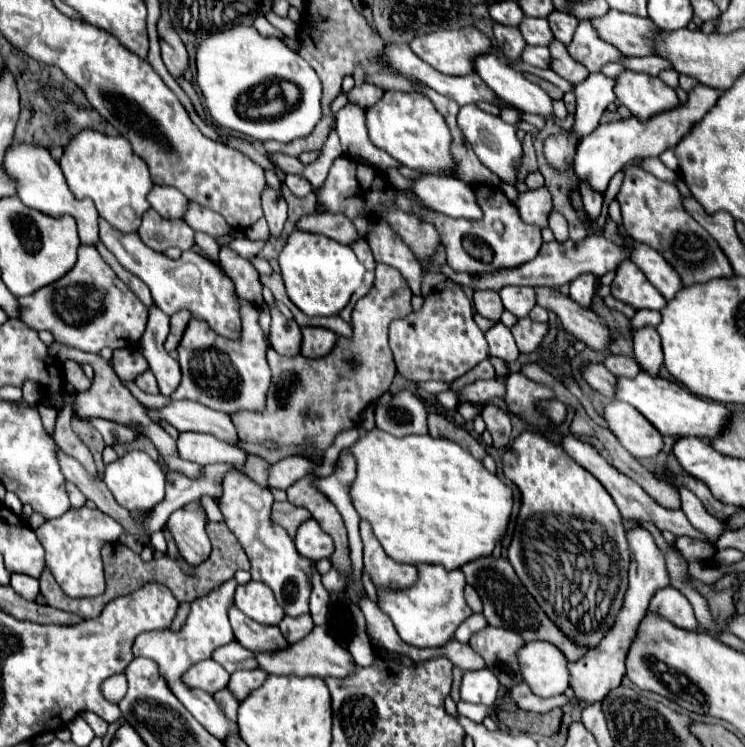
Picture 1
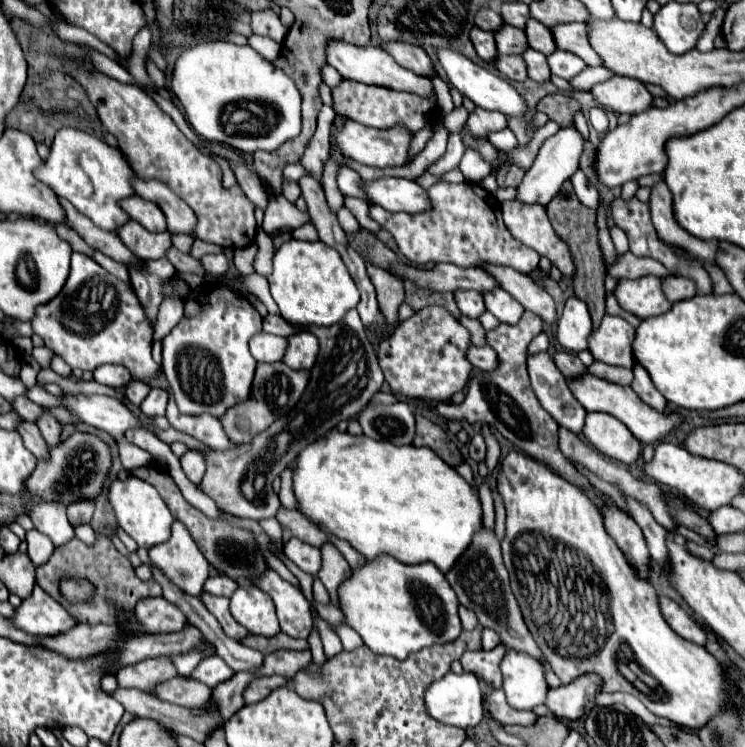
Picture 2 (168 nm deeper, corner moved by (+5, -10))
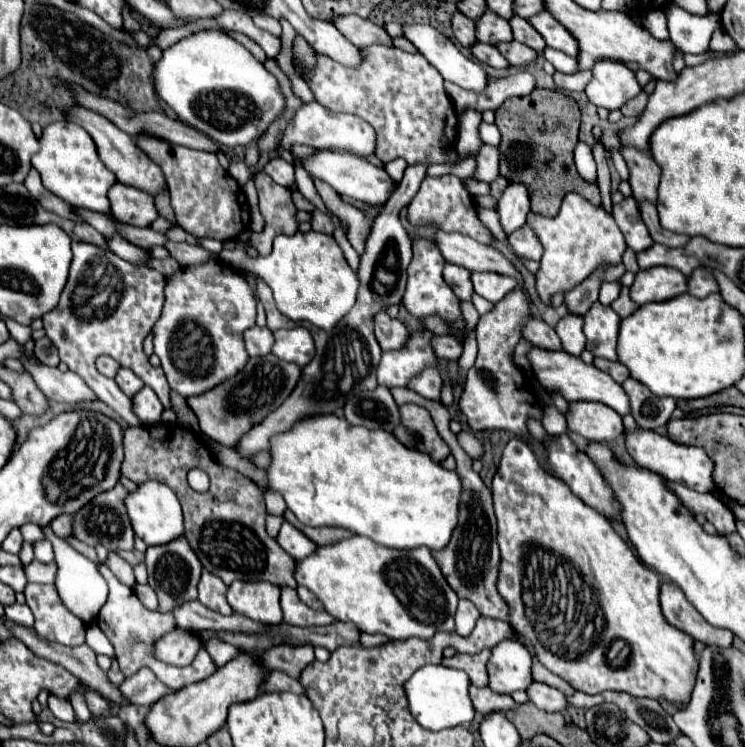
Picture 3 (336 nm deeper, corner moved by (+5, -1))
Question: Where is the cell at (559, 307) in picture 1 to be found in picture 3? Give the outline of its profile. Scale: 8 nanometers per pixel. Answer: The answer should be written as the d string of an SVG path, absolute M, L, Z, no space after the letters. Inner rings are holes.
M441 229L435 231L435 243L447 263L455 263L469 271L493 271L511 275L517 279L519 287L523 285L523 279L515 271L515 267L491 245L477 243L475 239L465 237L461 233L443 233Z

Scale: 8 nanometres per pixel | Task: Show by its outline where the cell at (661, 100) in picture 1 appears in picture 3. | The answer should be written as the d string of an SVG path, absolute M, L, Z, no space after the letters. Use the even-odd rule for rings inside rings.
M599 61L591 71L593 79L587 85L587 99L597 107L615 111L641 93L635 73L623 63Z

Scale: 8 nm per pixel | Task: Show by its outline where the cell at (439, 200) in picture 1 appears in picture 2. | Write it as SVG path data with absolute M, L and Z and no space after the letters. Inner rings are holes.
M381 178L375 182L365 182L367 196L373 204L383 206L393 212L419 214L431 210L431 198L417 182L405 178Z

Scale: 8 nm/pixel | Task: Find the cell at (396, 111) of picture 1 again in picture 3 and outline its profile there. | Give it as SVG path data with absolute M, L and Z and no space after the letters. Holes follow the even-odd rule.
M313 101L313 103L303 103L297 109L295 117L291 119L291 125L287 125L283 133L283 147L289 151L291 143L309 145L313 149L341 149L361 157L369 157L375 151L375 131L361 117L347 115L347 113L331 113L323 105Z

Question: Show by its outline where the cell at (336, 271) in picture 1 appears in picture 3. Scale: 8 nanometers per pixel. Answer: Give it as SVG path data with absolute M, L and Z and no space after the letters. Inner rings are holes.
M309 231L295 235L279 235L273 241L273 253L267 257L249 259L239 249L223 249L219 253L231 269L251 271L265 279L273 289L277 309L293 321L309 321L319 329L333 329L351 309L357 297L359 281L347 265L337 241L325 233Z

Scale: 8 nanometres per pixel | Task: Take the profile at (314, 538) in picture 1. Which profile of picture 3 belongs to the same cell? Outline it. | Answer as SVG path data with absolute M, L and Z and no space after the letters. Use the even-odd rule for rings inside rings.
M283 523L281 525L281 529L279 529L279 535L277 535L277 543L291 555L291 557L295 557L295 561L301 561L301 559L305 559L305 557L309 557L315 549L317 549L317 545L311 541L311 539L307 539L307 537L303 537L303 533L299 533L299 529L295 529L291 523Z

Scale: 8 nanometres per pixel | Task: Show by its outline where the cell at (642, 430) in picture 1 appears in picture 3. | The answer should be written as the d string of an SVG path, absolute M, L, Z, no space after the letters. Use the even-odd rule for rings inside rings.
M577 401L569 403L569 411L565 413L567 429L579 433L587 441L609 443L623 435L621 415L613 409L607 409L603 403Z

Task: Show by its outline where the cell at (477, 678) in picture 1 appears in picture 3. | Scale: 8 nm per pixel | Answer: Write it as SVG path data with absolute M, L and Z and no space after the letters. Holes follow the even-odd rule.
M425 665L419 671L411 675L411 679L405 683L405 697L409 703L409 711L415 717L415 721L423 729L441 731L447 727L457 725L469 725L473 721L475 709L469 699L469 677L463 671L455 671L443 665Z

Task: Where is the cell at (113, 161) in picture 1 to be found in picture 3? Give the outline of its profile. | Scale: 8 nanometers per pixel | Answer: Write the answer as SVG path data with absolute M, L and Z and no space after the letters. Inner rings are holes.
M57 121L43 129L43 135L39 137L39 153L31 157L33 167L41 173L45 189L61 197L63 201L71 205L79 205L97 213L109 213L109 199L107 191L117 181L115 175L101 163L95 143L91 135L87 135L85 129L79 129L75 123Z

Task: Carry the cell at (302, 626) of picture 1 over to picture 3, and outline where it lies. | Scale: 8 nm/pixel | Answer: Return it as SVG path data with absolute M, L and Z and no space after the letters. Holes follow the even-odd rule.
M277 645L261 653L261 663L267 669L279 669L287 673L293 679L299 679L299 673L315 661L313 647L301 645L301 647L289 647L289 645Z

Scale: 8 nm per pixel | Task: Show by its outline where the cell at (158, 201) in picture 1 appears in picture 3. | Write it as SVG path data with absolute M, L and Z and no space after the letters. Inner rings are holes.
M115 183L109 189L107 197L111 201L111 215L121 223L135 227L149 227L149 223L157 219L153 197L141 189Z

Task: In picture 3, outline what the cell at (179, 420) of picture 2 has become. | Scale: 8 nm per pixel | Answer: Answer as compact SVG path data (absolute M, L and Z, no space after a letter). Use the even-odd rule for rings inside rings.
M73 243L73 261L67 285L61 293L59 305L43 317L45 333L59 349L61 361L69 371L77 373L95 391L97 399L113 407L127 425L139 425L139 419L131 411L129 397L113 383L113 379L103 377L95 369L95 359L99 355L113 357L121 367L127 367L141 377L141 381L151 387L161 399L163 407L169 409L169 383L161 367L153 367L143 353L143 339L151 333L151 327L161 315L163 307L163 285L165 277L149 267L131 265L121 257L97 245Z

